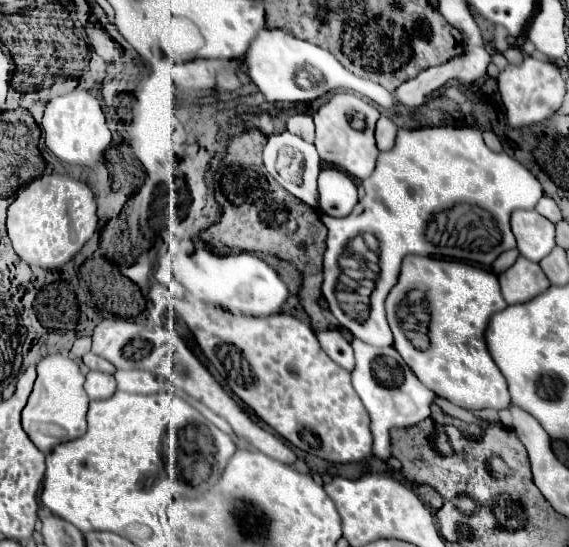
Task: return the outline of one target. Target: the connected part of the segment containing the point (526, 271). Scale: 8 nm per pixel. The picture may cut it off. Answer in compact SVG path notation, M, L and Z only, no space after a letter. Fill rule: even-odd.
M519 256L517 262L505 274L499 274L499 284L507 304L529 302L551 286L541 266L535 262L529 262L523 256Z

